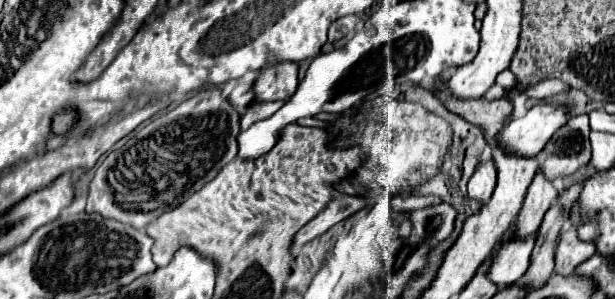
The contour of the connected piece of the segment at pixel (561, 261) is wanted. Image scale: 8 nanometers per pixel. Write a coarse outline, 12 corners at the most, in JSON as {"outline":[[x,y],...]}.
{"outline":[[574,228],[562,232],[554,274],[570,276],[594,256],[594,244],[580,240]]}

